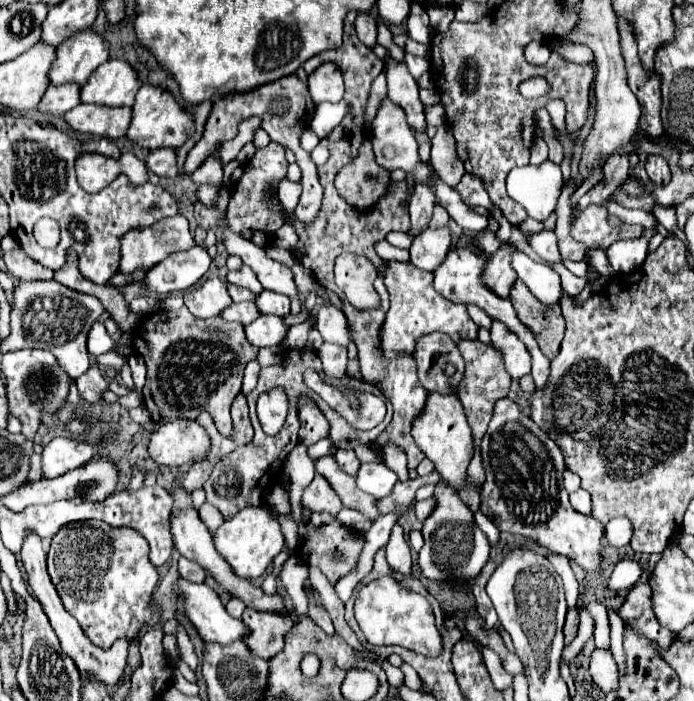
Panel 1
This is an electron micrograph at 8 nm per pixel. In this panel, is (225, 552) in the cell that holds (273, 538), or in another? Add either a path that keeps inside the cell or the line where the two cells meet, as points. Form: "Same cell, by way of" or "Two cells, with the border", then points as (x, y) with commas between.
Same cell, by way of (268, 542)

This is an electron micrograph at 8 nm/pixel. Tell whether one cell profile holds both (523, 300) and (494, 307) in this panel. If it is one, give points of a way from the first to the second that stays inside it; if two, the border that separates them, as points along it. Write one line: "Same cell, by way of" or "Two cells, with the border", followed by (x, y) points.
Two cells, with the border (509, 299), (517, 310), (518, 318), (533, 330), (540, 350), (551, 361)

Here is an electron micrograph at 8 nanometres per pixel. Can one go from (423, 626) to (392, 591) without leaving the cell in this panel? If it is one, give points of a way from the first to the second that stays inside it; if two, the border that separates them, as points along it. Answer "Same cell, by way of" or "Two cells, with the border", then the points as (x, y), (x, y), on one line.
Same cell, by way of (409, 602)

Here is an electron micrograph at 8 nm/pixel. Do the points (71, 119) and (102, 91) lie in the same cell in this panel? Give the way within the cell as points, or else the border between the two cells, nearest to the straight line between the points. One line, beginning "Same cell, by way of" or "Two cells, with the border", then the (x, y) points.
Two cells, with the border (79, 103), (83, 103), (83, 105), (98, 105), (101, 107), (109, 106), (111, 108), (131, 107)

